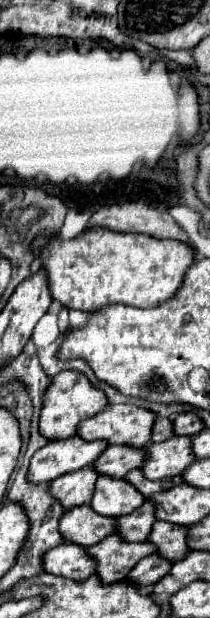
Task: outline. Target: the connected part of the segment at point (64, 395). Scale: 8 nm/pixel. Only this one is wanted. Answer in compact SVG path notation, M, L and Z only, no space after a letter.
M61 371L51 379L51 383L43 395L43 407L39 413L41 415L39 417L39 433L49 441L67 439L77 433L77 425L85 417L97 415L105 405L107 405L107 399L105 399L103 391L95 389L85 377L81 377L81 373Z

